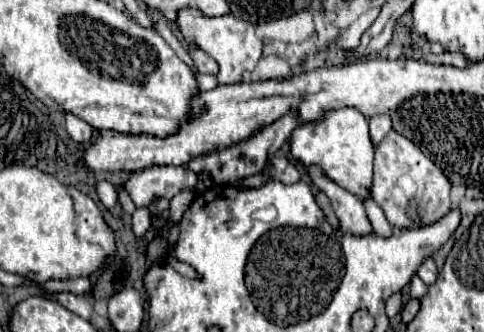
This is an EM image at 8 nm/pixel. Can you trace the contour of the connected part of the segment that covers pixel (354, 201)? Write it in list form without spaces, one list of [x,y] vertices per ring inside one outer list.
[[[308,167],[306,171],[310,179],[314,181],[314,185],[330,197],[336,217],[340,221],[340,231],[350,233],[350,235],[370,235],[372,233],[372,225],[368,223],[360,197],[352,195],[350,191],[326,179],[318,167]]]

